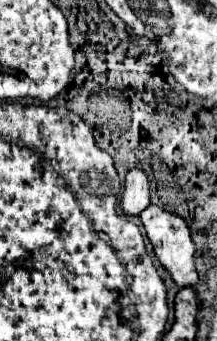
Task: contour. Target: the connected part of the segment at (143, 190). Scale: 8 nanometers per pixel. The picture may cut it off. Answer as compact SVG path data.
M132 168L126 174L120 206L126 214L140 214L148 204L150 204L150 180L140 168Z

